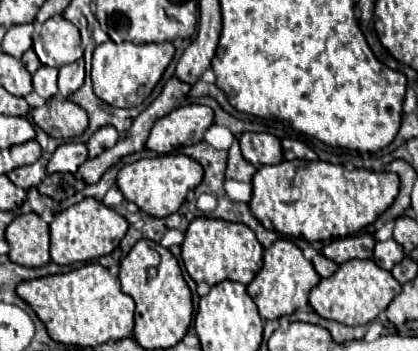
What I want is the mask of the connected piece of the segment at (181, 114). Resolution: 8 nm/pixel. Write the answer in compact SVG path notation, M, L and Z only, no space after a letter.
M191 104L175 108L153 124L145 148L157 154L169 154L181 146L197 144L211 124L213 110L209 106Z

